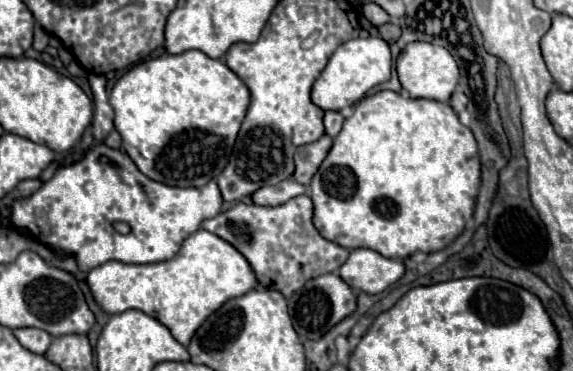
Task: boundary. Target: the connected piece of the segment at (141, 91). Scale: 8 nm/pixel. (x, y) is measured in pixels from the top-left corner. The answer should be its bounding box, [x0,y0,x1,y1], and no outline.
[109,50,249,188]

